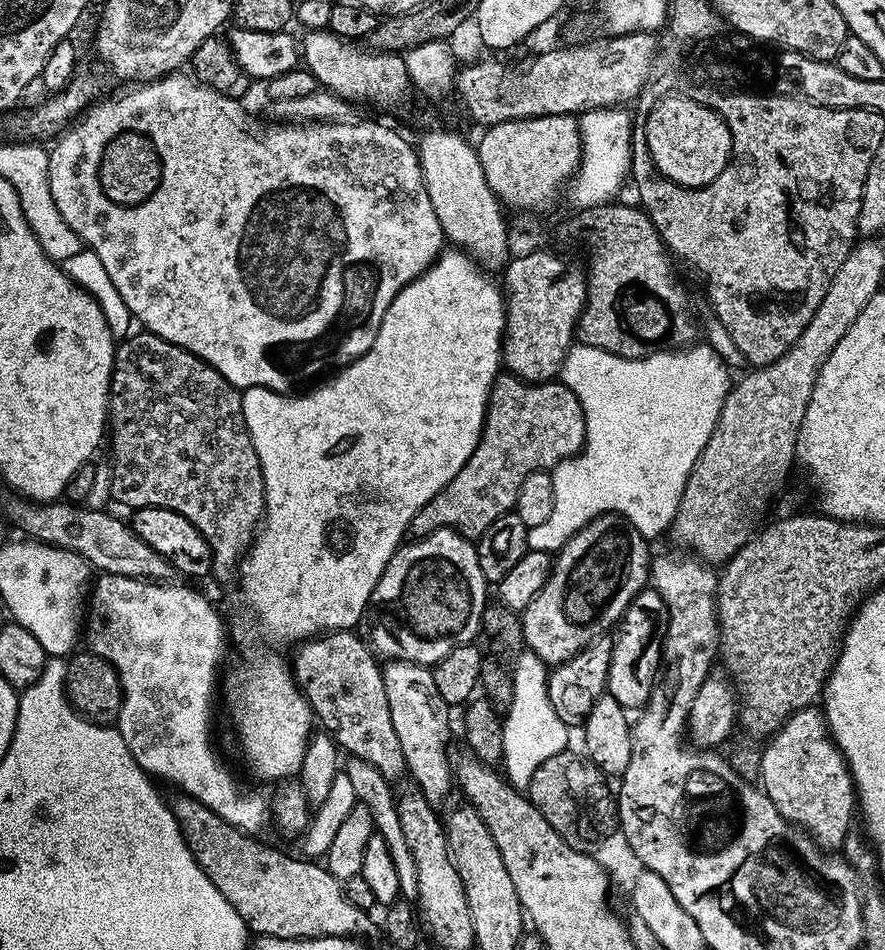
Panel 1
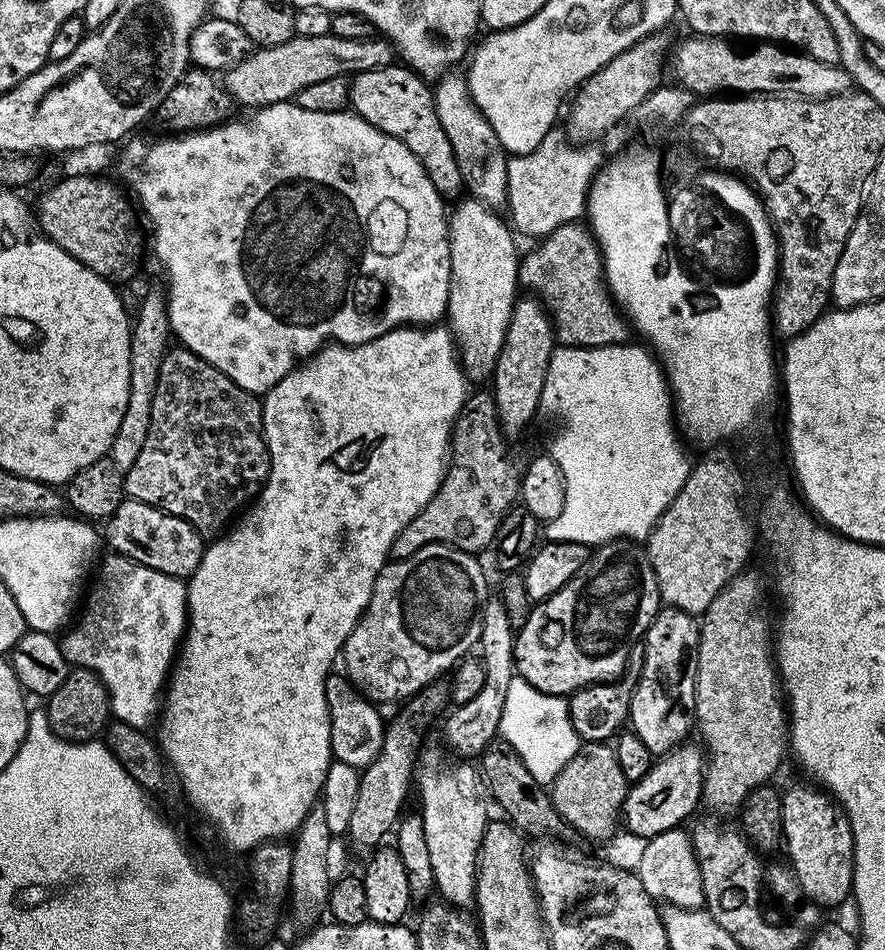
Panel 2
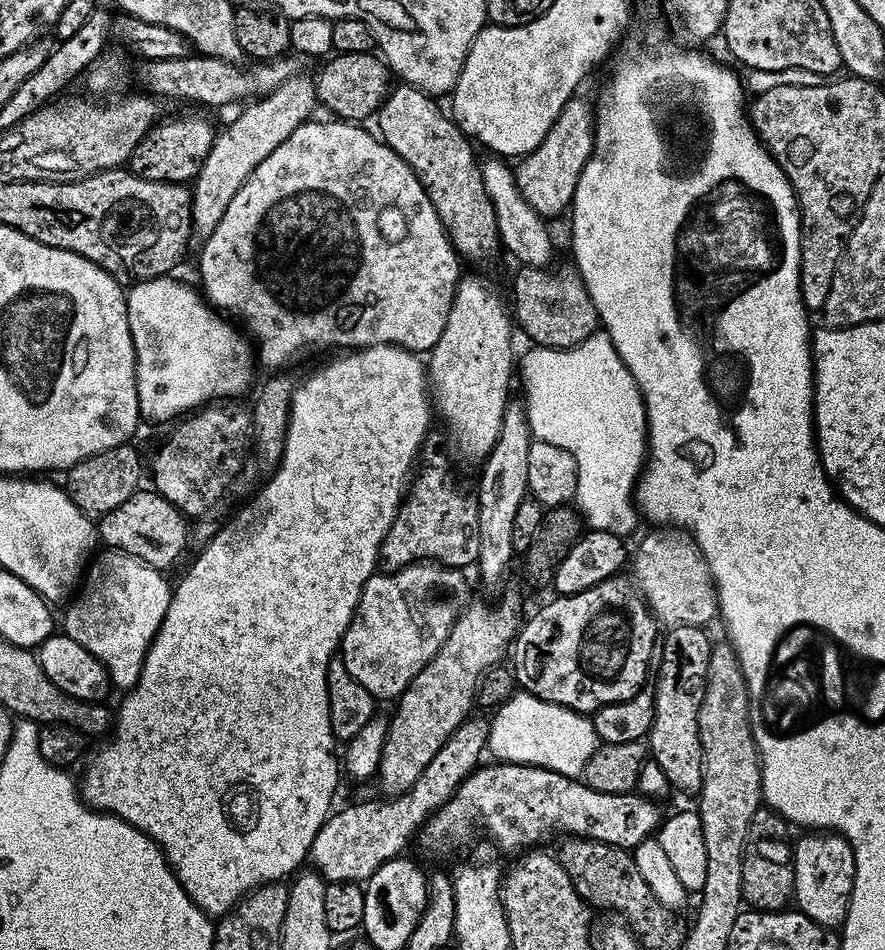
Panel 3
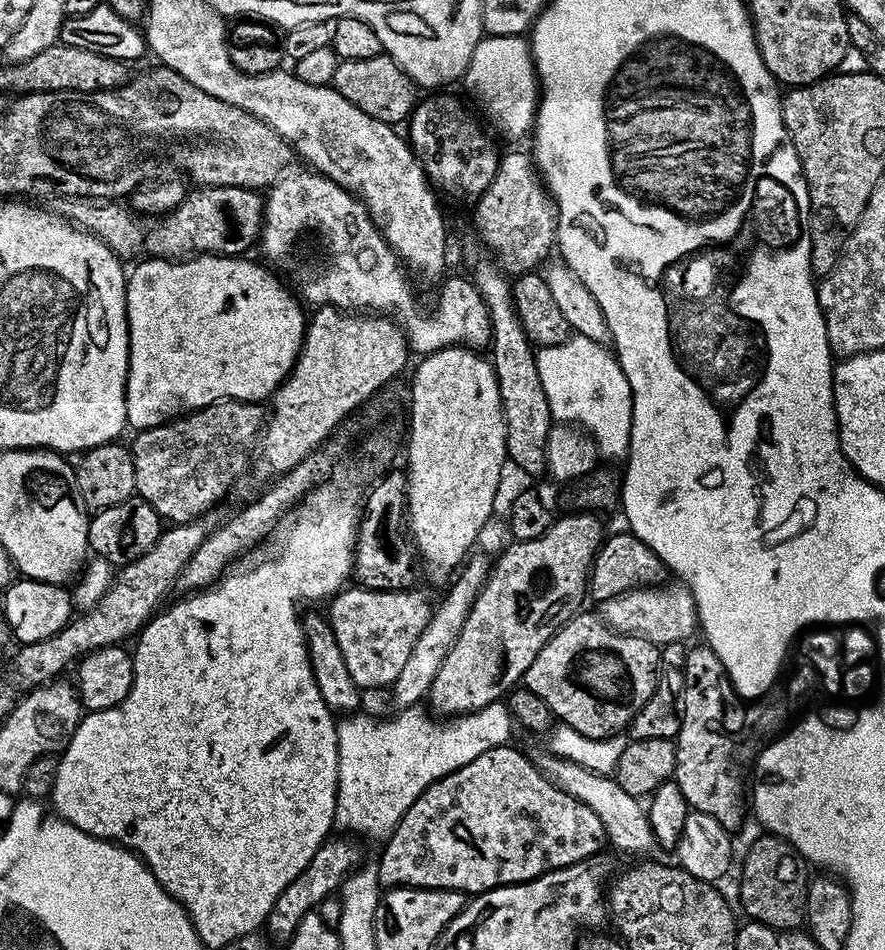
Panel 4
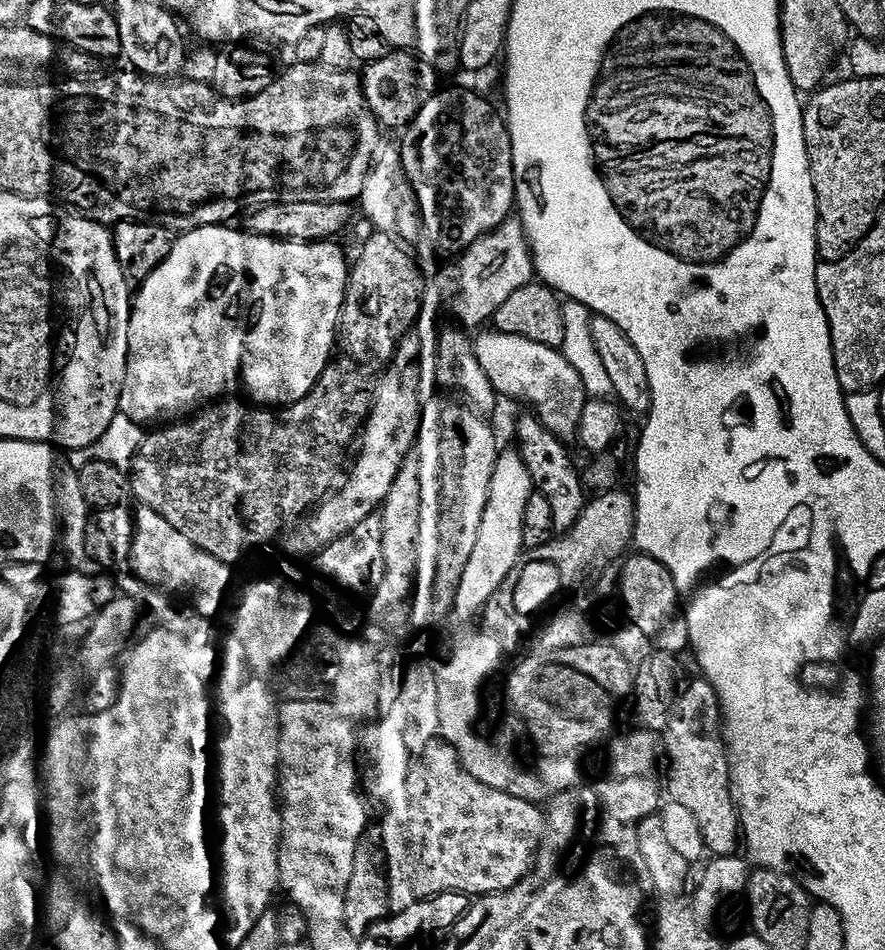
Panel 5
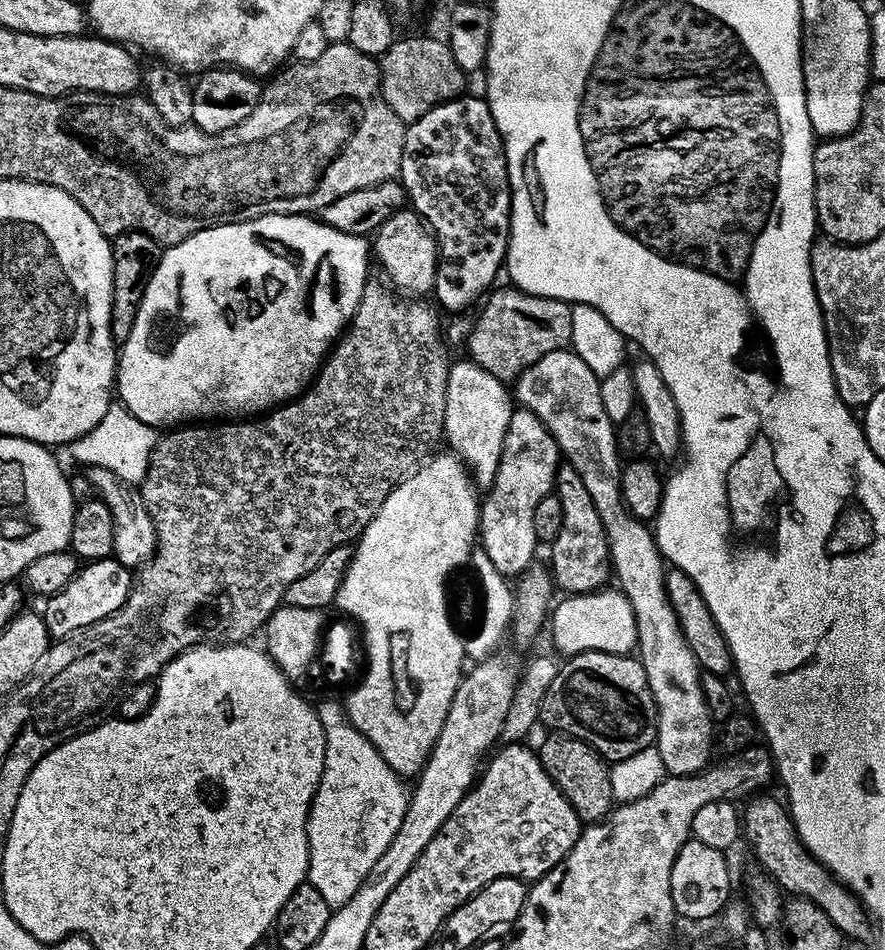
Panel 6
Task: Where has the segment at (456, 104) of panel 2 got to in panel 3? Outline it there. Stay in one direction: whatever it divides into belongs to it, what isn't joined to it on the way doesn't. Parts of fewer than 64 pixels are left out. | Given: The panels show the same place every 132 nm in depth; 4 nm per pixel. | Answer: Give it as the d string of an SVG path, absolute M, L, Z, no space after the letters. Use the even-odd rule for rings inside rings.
M488 158L480 165L482 182L486 186L486 194L490 194L490 202L494 206L494 214L498 222L498 234L503 251L520 259L519 263L533 268L543 268L551 265L552 236L548 233L545 221L522 198L516 185L516 173L511 167L507 168L505 161L500 158Z

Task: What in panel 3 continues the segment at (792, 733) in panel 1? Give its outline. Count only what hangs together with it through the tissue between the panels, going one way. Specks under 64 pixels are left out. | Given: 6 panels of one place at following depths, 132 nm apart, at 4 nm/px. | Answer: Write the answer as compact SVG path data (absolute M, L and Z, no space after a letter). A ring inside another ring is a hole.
M812 830L792 844L794 870L794 904L823 928L836 930L848 916L856 877L854 850L843 835L831 830Z

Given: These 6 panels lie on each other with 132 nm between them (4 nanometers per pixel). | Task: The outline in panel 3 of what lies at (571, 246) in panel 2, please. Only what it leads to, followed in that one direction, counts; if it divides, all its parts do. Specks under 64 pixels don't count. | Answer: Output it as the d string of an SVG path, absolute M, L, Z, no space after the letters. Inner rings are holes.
M571 263L556 267L517 267L516 277L512 280L510 304L519 331L521 328L532 339L533 345L542 348L573 348L597 332L601 327L600 316L575 267Z

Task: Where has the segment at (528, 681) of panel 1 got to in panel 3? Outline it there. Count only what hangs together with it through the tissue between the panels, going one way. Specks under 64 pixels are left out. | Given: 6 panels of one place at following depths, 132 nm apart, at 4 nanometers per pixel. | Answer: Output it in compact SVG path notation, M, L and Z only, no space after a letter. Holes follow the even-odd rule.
M523 690L513 693L511 699L495 709L493 716L494 718L491 717L489 721L491 730L488 735L487 751L490 754L492 752L495 759L505 763L538 765L566 777L578 778L583 775L586 762L600 745L597 732L587 715L558 706L556 703L546 702Z

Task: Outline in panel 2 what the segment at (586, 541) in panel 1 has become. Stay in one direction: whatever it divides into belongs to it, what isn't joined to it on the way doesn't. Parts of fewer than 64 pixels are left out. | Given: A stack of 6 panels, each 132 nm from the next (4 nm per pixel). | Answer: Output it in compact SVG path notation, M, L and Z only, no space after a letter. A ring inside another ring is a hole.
M627 539L599 545L580 567L578 574L574 574L574 578L562 586L562 590L533 607L526 622L515 633L516 672L538 691L565 698L579 688L615 681L623 677L620 675L628 664L632 643L635 640L637 643L648 631L661 607L658 582L654 578L647 551L639 543Z

